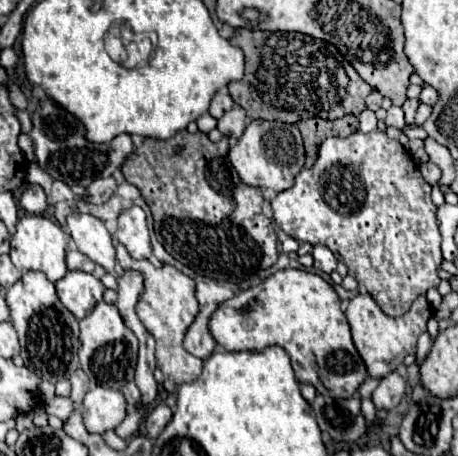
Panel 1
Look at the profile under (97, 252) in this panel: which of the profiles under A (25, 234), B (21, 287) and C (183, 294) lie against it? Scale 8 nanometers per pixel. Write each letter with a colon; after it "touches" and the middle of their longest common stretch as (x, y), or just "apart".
A: touches (67, 232)
B: apart
C: touches (115, 253)

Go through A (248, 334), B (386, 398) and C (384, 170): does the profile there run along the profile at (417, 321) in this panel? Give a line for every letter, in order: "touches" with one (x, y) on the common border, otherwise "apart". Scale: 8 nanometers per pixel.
A: touches (354, 344)
B: touches (388, 374)
C: touches (386, 313)

